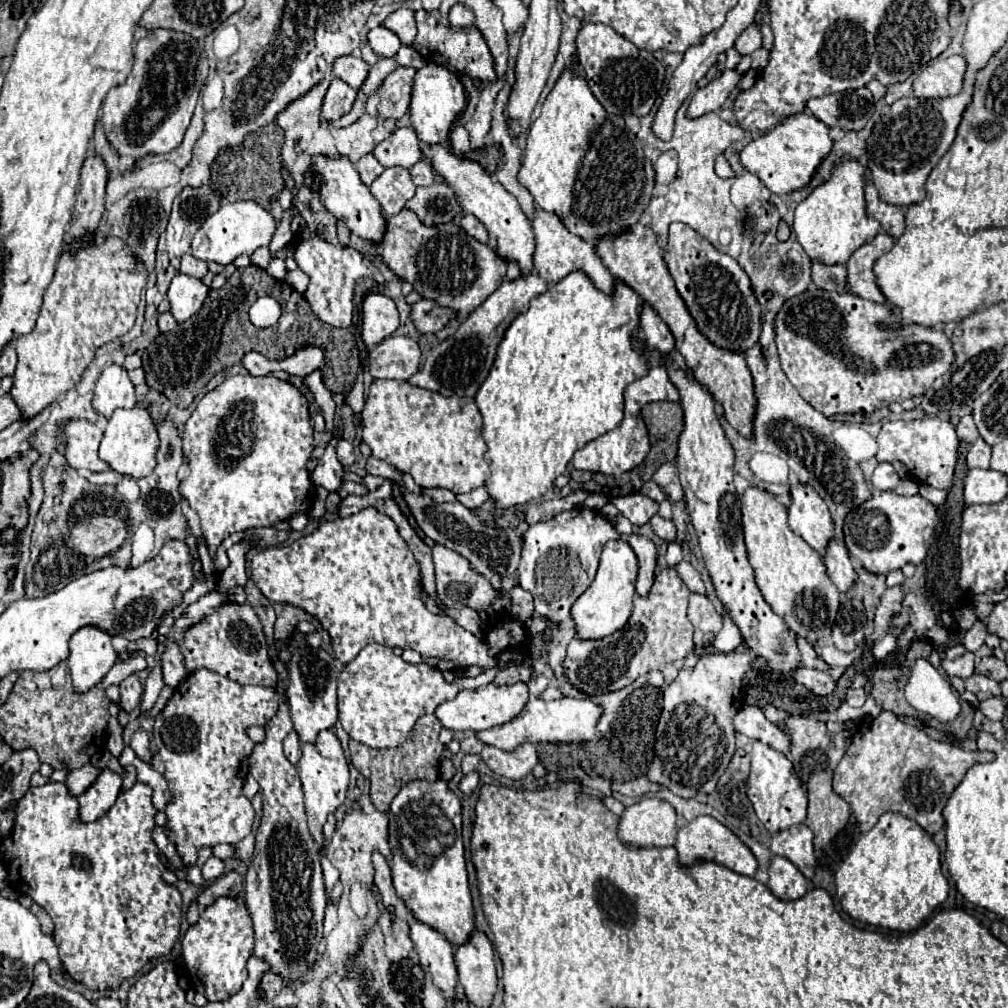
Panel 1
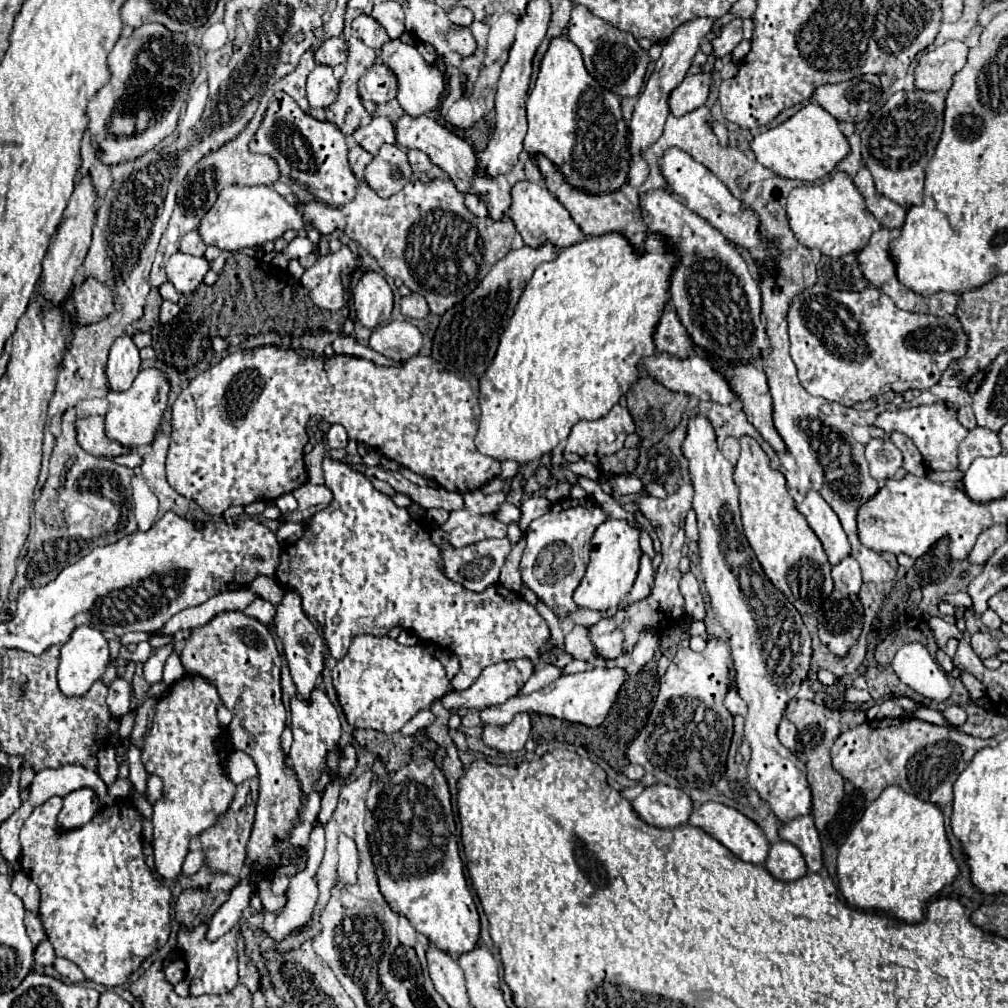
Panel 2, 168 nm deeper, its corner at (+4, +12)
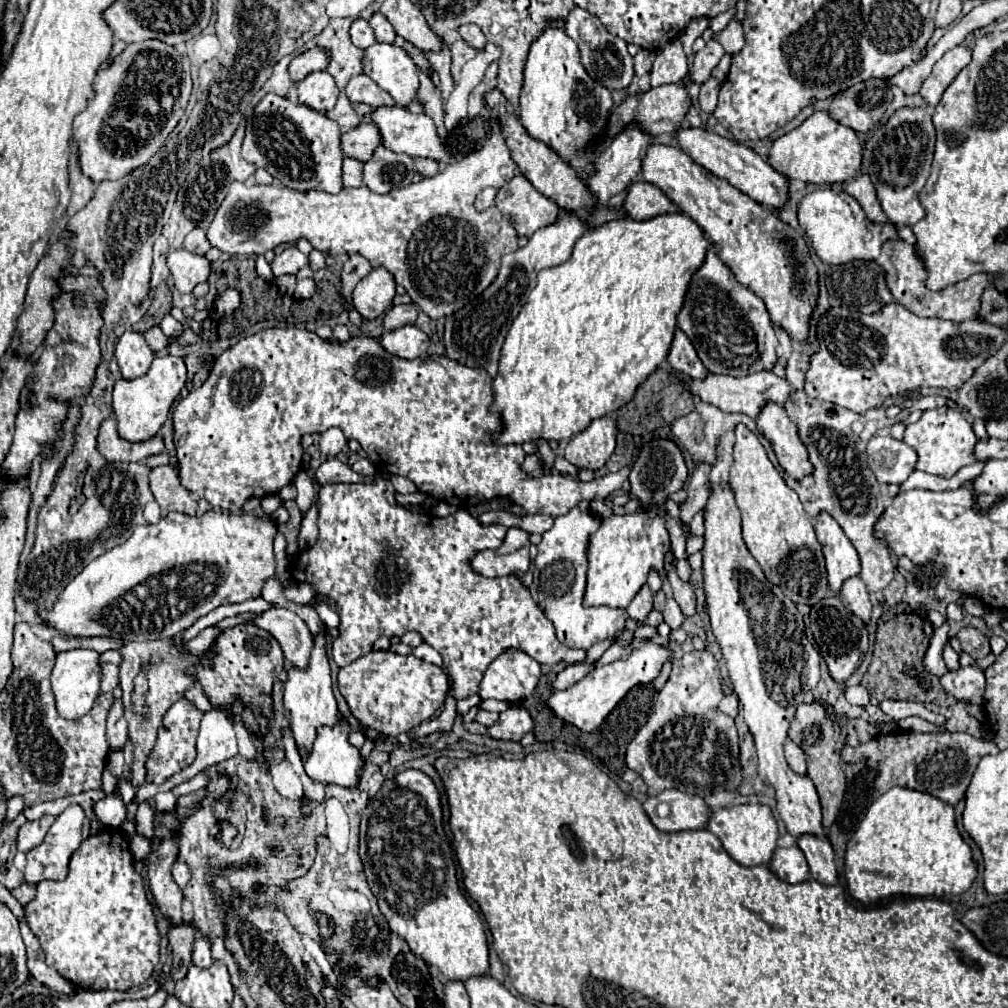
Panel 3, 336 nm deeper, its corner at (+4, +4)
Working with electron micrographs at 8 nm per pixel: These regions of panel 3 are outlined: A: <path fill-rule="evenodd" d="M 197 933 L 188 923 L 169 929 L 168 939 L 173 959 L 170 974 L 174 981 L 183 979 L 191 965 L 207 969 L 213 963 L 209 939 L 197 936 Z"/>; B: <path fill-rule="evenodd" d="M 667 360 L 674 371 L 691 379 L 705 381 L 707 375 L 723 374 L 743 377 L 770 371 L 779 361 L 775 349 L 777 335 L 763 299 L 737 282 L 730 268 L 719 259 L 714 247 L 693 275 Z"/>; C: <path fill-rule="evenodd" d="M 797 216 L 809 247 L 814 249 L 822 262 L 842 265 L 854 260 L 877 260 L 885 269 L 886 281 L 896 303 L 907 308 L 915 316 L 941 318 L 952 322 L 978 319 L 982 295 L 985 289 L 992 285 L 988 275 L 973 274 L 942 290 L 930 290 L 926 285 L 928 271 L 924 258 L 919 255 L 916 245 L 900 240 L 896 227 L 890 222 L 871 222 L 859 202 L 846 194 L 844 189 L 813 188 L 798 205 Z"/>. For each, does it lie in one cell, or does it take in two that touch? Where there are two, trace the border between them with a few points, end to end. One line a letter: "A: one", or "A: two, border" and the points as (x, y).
A: two, border (197, 936), (192, 943), (190, 955), (190, 962), (192, 964)
B: two, border (678, 329), (690, 341), (701, 363), (710, 372)
C: two, border (899, 239), (888, 240), (881, 247), (877, 259)

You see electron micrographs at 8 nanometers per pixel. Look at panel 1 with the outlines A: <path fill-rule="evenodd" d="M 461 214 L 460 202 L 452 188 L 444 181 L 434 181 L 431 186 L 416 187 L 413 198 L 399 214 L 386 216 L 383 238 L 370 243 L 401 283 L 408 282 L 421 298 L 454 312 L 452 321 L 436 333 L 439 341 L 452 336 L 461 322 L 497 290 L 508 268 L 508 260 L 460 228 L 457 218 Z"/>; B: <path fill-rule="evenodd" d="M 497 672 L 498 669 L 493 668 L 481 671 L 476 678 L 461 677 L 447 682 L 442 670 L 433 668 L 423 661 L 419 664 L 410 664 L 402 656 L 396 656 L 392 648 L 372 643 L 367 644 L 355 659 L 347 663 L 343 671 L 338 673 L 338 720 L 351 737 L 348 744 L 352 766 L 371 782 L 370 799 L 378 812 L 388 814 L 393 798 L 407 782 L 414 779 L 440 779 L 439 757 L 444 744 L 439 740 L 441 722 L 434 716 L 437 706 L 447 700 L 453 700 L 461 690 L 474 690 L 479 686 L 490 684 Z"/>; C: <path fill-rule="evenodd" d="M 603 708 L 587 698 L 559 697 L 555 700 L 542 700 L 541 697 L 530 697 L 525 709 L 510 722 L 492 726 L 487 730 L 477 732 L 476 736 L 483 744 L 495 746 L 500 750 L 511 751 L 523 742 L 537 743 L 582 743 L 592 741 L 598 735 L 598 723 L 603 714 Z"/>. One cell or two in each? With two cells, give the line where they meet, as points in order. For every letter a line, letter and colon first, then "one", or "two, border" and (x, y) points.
A: two, border (405, 207), (408, 207), (428, 225), (444, 224), (449, 220), (456, 220)
B: two, border (433, 714), (421, 715), (414, 723), (406, 739), (394, 747), (371, 747), (351, 739)
C: one

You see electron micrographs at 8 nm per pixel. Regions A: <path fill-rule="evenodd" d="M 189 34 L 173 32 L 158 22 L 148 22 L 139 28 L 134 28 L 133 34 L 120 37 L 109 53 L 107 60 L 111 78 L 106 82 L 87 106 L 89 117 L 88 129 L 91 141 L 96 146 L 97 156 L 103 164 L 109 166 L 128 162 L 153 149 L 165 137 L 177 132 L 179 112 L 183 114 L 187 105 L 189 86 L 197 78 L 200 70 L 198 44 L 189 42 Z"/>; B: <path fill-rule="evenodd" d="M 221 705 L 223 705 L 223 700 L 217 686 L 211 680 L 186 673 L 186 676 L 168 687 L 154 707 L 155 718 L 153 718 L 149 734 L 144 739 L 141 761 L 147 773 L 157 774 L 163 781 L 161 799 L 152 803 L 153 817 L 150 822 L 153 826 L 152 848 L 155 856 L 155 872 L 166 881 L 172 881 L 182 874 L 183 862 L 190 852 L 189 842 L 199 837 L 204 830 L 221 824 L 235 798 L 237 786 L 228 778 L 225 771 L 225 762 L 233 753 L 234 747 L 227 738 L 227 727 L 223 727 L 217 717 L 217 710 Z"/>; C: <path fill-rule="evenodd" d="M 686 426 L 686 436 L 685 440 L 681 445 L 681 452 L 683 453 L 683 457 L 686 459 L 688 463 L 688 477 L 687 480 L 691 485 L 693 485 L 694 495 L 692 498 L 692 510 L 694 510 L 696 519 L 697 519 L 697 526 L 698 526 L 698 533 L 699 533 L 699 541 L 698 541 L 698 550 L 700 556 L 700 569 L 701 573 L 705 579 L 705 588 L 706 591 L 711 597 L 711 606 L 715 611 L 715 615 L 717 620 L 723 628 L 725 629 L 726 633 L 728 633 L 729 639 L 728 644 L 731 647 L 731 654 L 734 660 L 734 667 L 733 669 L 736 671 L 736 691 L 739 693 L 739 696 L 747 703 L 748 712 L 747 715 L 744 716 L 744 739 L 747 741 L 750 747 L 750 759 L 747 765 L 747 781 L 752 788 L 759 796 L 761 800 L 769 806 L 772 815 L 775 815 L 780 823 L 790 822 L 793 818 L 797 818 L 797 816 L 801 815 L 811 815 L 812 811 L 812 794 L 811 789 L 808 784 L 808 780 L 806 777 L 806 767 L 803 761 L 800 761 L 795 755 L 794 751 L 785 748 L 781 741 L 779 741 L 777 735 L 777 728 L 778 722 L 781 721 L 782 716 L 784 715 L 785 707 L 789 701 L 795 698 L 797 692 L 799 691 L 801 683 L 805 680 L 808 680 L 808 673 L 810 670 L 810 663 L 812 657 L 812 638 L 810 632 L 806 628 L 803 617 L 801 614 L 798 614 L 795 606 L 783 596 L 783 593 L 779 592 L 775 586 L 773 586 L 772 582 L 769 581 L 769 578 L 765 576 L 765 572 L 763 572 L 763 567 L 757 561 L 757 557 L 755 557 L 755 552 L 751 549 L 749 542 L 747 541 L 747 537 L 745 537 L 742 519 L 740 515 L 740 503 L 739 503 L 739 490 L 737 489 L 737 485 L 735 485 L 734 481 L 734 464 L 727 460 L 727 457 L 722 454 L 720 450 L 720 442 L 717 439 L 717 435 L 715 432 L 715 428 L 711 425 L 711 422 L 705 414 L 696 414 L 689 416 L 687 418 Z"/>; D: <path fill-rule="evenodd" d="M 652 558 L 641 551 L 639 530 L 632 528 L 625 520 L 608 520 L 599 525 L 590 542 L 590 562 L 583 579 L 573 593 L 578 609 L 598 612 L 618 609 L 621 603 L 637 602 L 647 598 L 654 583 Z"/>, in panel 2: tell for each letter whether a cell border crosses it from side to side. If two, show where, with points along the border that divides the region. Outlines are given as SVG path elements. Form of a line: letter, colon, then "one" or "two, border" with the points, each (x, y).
A: one
B: one
C: one
D: two, border (643, 552), (640, 555), (637, 573), (624, 599), (625, 601)

